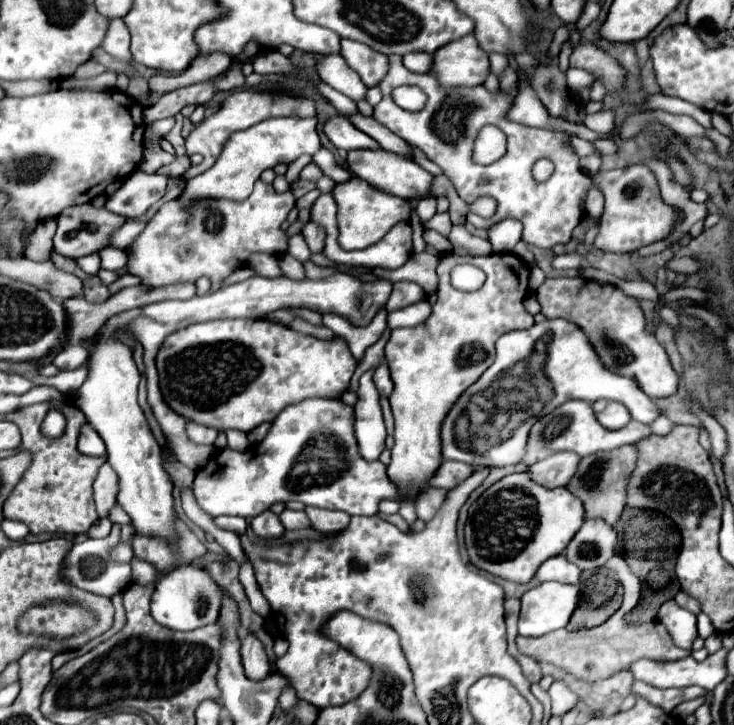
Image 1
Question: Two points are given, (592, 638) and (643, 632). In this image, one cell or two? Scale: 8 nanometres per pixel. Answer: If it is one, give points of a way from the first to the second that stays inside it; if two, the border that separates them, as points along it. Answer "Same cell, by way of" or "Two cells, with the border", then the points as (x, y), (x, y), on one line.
Same cell, by way of (617, 641)

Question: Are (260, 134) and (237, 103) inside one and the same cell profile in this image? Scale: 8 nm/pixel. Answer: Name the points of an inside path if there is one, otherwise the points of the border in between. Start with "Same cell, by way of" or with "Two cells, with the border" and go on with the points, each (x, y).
Two cells, with the border (193, 177), (202, 175), (218, 161), (225, 143), (237, 131), (249, 129), (249, 127), (262, 123), (264, 120), (277, 117), (302, 119), (315, 116)

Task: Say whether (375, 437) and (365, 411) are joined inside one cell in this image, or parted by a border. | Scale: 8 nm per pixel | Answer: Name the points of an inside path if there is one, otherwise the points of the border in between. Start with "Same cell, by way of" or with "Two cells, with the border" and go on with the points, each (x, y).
Same cell, by way of (376, 419)

